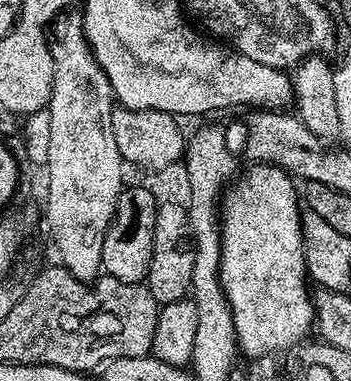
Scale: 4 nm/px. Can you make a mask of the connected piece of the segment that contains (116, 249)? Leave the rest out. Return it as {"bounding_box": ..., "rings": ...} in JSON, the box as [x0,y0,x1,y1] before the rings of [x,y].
{"bounding_box":[101,184,159,285],"rings":[[[128,184],[119,192],[115,214],[101,247],[102,272],[121,283],[142,285],[148,280],[153,259],[153,227],[159,205],[146,184]]]}

